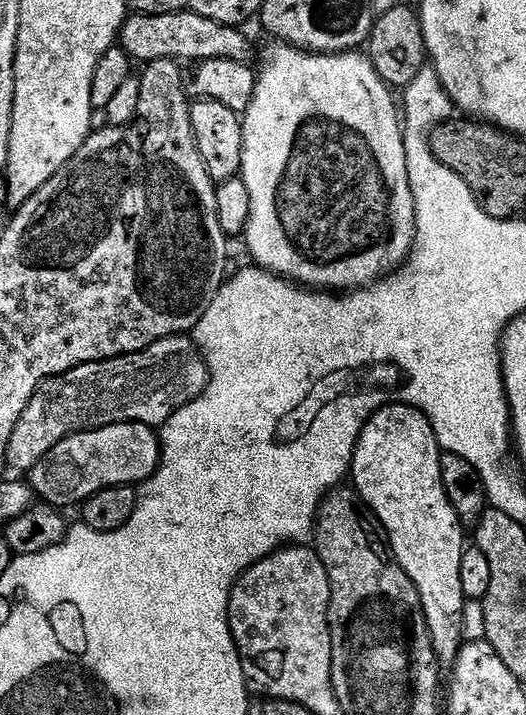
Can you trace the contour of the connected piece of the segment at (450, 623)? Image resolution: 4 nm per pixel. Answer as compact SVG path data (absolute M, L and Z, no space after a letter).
M392 402L375 409L360 429L356 451L352 453L350 480L352 476L357 494L380 519L385 532L383 535L392 555L400 563L402 570L406 570L406 574L415 582L416 589L424 600L424 613L428 615L428 629L432 632L437 657L441 661L452 662L462 647L458 624L464 604L466 605L460 578L460 566L466 560L464 532L460 529L457 505L448 497L442 482L442 449L437 437L428 433L428 428L430 429L429 421L417 409L409 408L406 404Z

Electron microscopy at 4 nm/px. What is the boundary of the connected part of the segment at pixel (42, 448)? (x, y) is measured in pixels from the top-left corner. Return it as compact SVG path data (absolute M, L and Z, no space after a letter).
M184 334L168 336L141 352L79 364L63 376L45 380L32 399L33 405L44 404L44 412L26 411L14 426L6 453L9 470L28 472L39 460L47 461L54 446L73 432L106 424L167 425L208 389L207 359L197 341L188 338Z

